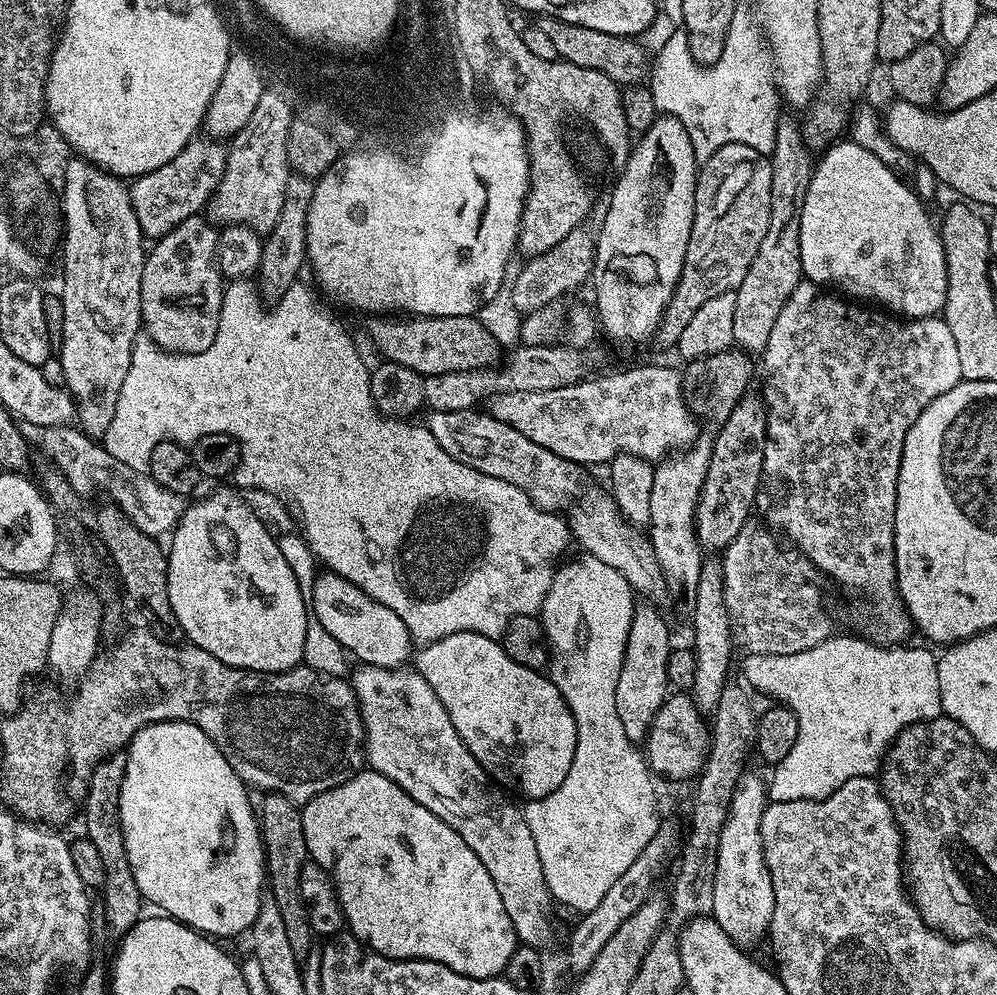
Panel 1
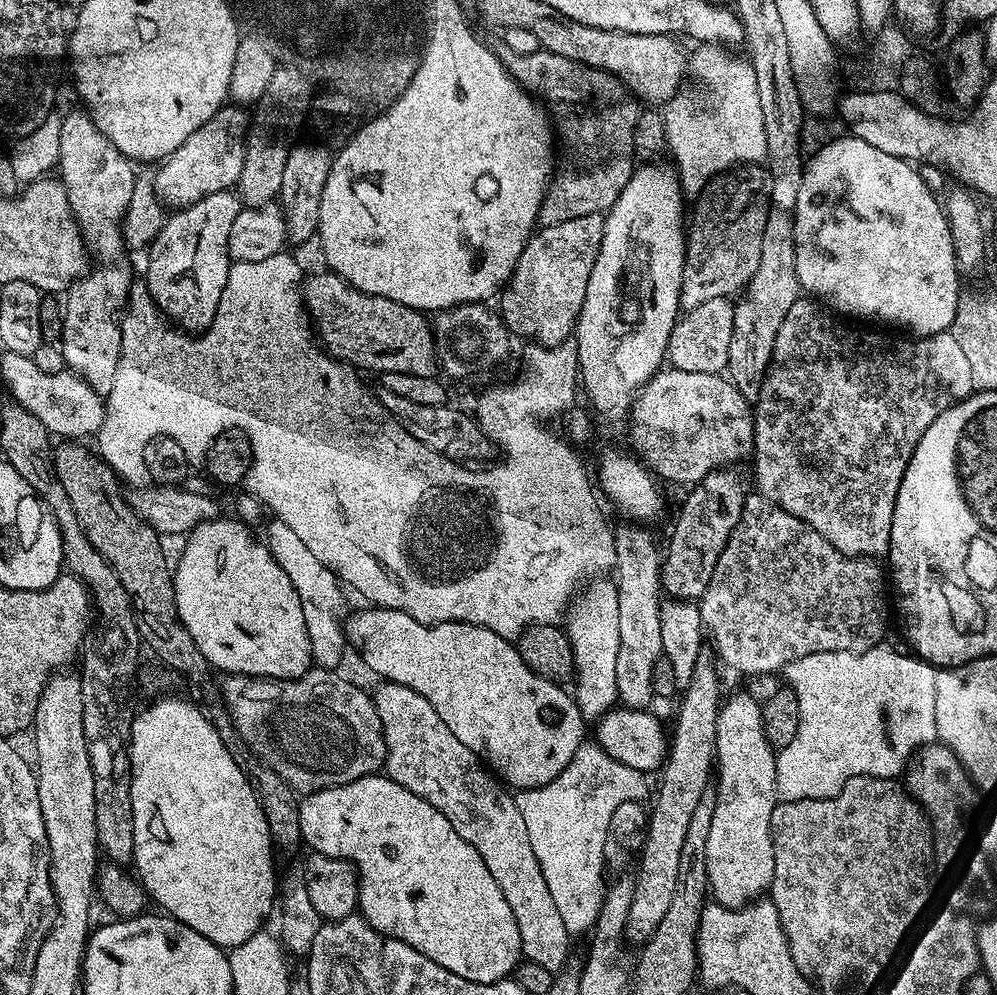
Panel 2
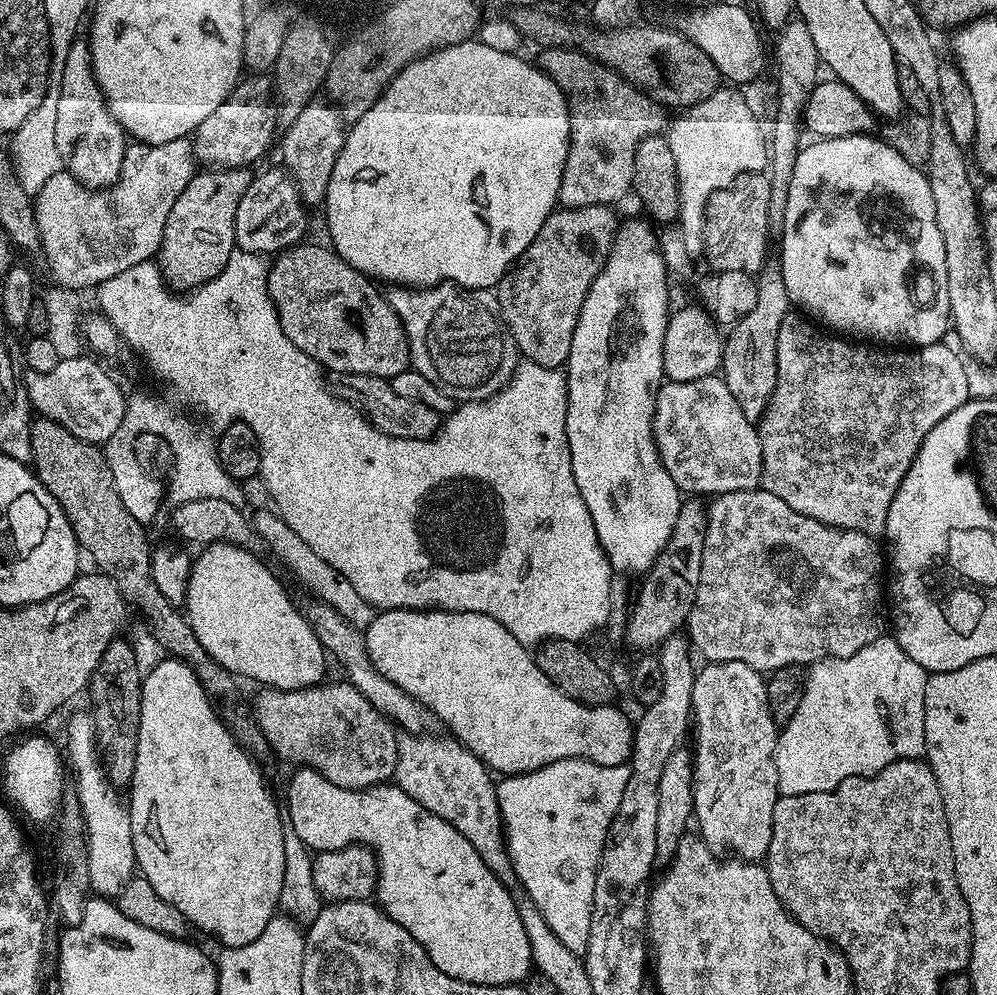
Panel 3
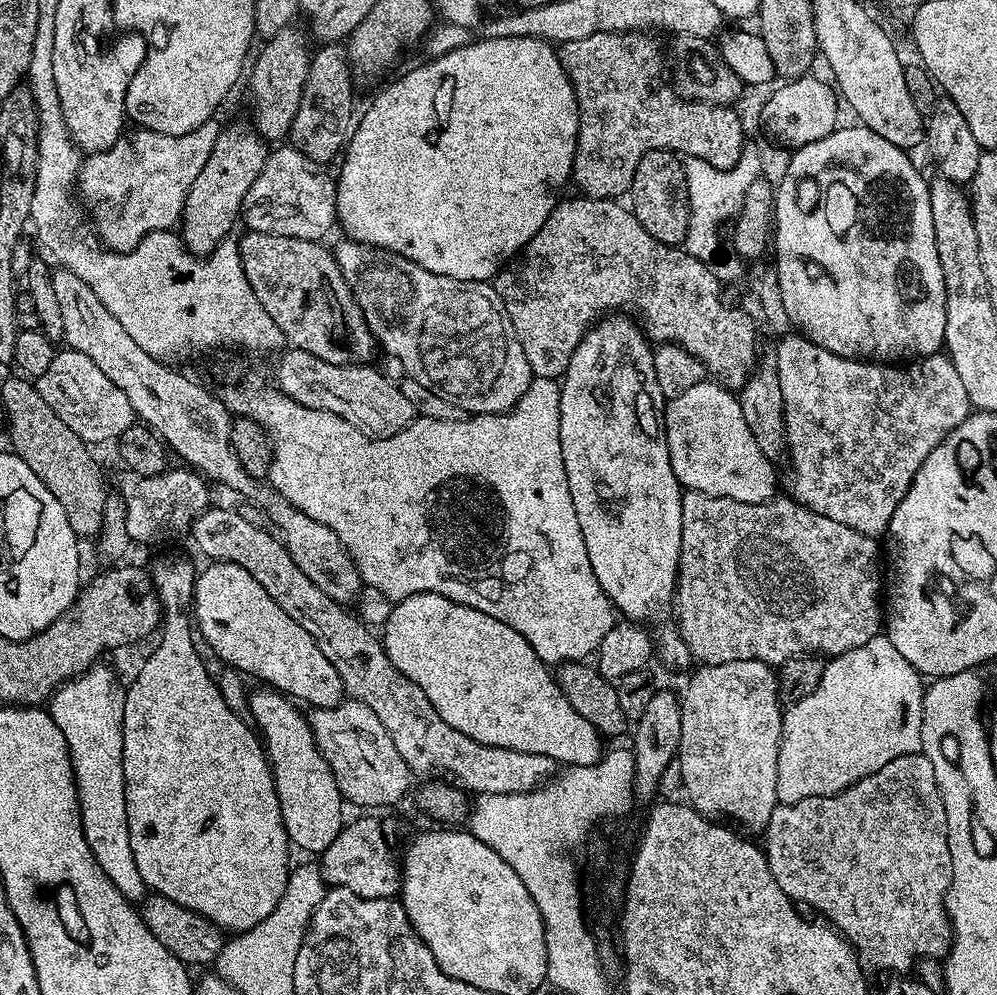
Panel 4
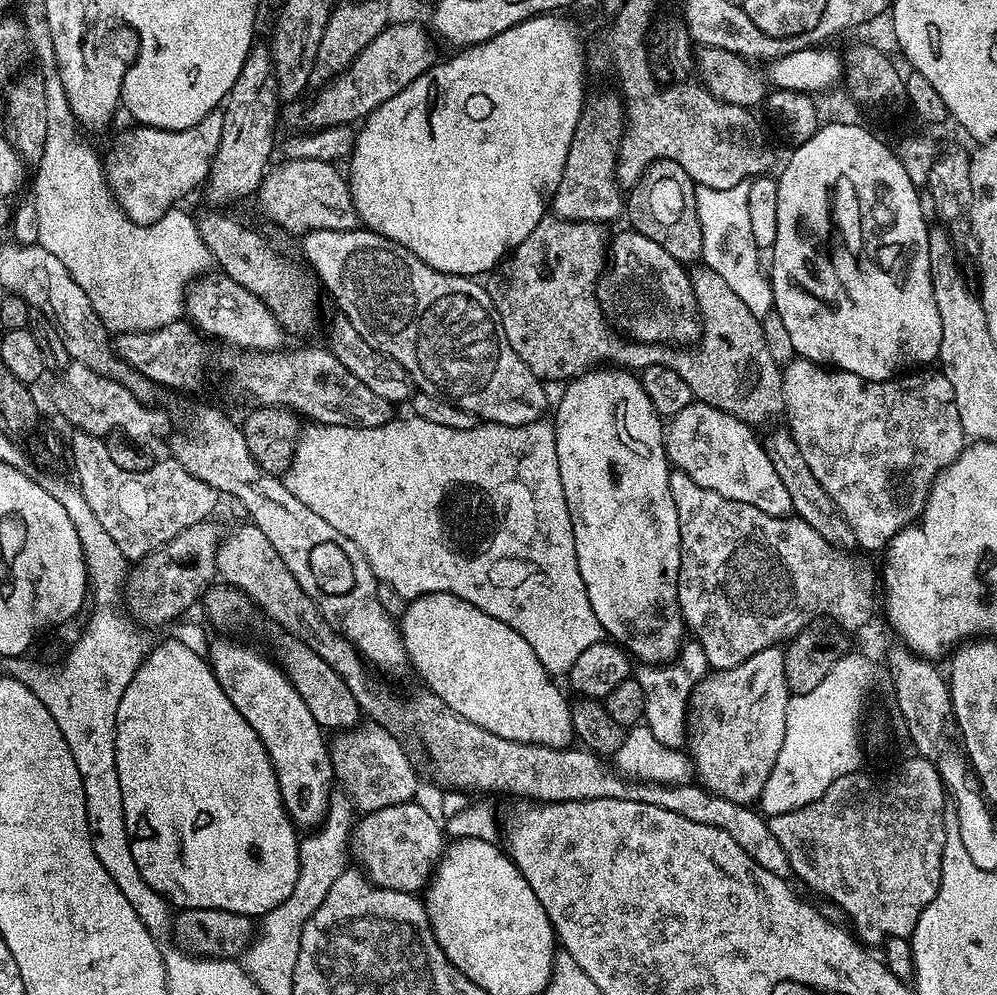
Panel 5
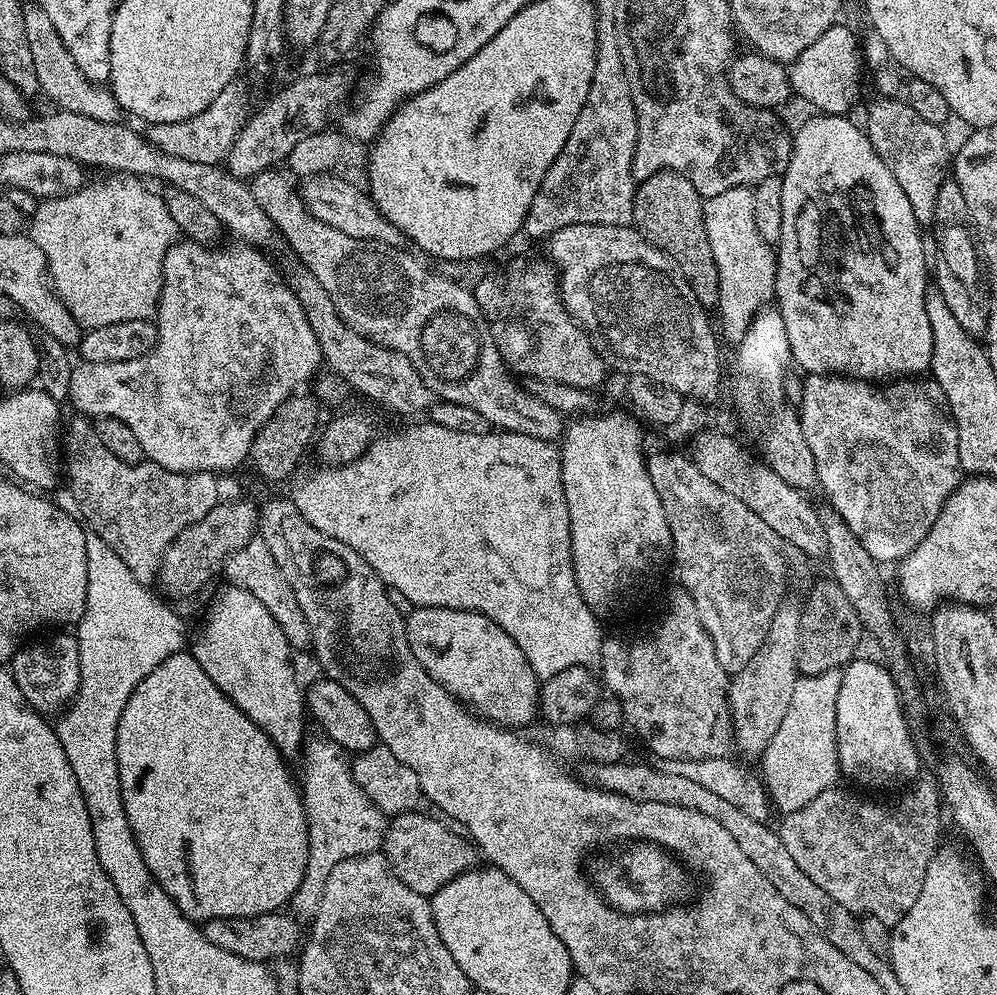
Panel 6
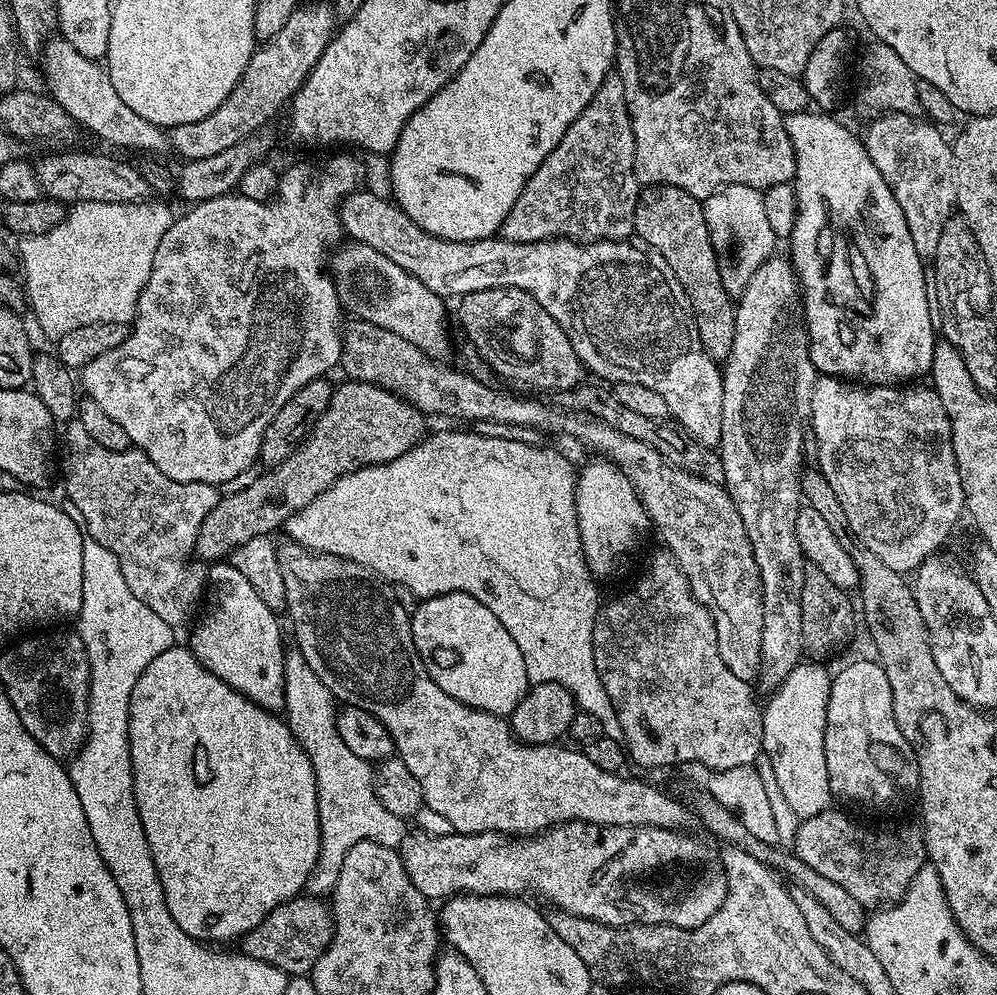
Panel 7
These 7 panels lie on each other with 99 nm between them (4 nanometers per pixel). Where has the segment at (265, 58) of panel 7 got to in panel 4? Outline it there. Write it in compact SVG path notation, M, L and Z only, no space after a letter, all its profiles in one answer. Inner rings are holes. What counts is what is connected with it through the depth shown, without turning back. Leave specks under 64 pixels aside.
M215 119L207 120L194 131L181 136L158 134L148 128L132 130L136 132L122 134L116 139L114 146L110 146L105 152L88 154L81 159L80 169L76 171L74 192L83 211L92 215L92 220L96 223L95 235L107 251L129 252L138 246L138 242L142 242L142 238L155 232L175 229L179 225L186 194L190 194L194 178L198 178L202 166L206 166L206 158L210 158L210 150L214 150L214 142L221 129L221 125L216 123Z

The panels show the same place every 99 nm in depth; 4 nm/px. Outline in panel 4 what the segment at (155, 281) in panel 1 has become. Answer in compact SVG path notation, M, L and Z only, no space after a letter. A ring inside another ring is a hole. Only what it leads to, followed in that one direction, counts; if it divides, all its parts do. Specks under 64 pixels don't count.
M247 123L244 124L232 124L229 128L221 127L218 138L214 142L214 150L210 150L210 158L206 158L206 166L202 166L198 178L194 178L194 186L190 186L190 194L186 194L184 212L180 216L178 232L183 239L184 247L197 258L207 257L215 252L216 247L223 240L229 239L231 232L228 231L231 230L235 220L237 223L246 194L250 190L250 186L254 186L254 178L258 178L258 174L262 174L262 166L268 157L269 145L257 134L255 128Z

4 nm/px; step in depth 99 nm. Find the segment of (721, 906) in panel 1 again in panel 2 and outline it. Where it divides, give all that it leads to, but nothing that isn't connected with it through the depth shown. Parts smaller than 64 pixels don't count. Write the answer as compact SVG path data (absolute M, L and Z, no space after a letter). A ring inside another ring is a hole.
M736 692L720 705L716 723L716 755L714 757L714 814L710 818L710 834L706 837L706 870L708 886L715 903L727 908L741 908L761 899L771 889L774 878L774 842L772 815L778 803L776 795L776 752L764 733L761 701L748 692Z

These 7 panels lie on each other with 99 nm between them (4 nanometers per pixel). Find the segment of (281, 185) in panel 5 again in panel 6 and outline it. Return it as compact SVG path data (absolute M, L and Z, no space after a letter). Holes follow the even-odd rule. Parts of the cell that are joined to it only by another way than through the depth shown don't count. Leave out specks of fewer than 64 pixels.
M321 174L307 177L303 184L304 205L311 216L326 222L326 226L334 226L334 230L342 230L342 234L350 234L350 238L362 238L389 244L395 248L401 247L402 233L398 226L394 226L394 222L390 222L380 213L371 195L359 183L342 176Z

